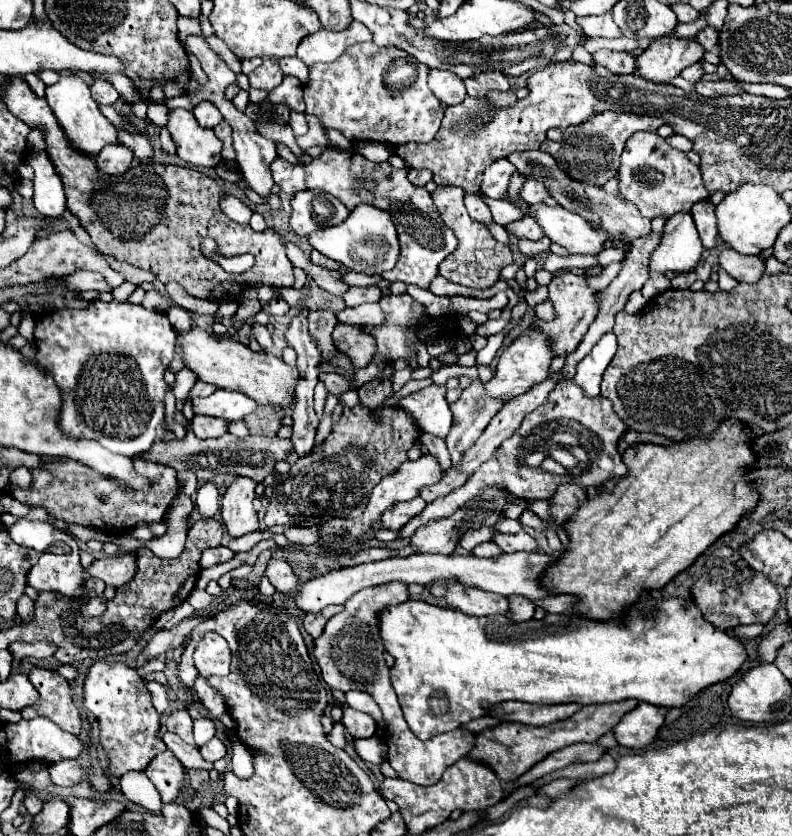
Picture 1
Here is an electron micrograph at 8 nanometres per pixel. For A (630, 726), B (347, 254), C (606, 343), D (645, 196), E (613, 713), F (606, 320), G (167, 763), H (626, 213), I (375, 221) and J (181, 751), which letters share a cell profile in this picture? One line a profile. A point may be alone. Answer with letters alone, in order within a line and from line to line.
A
B I
C
D
E
F
G
H
J

